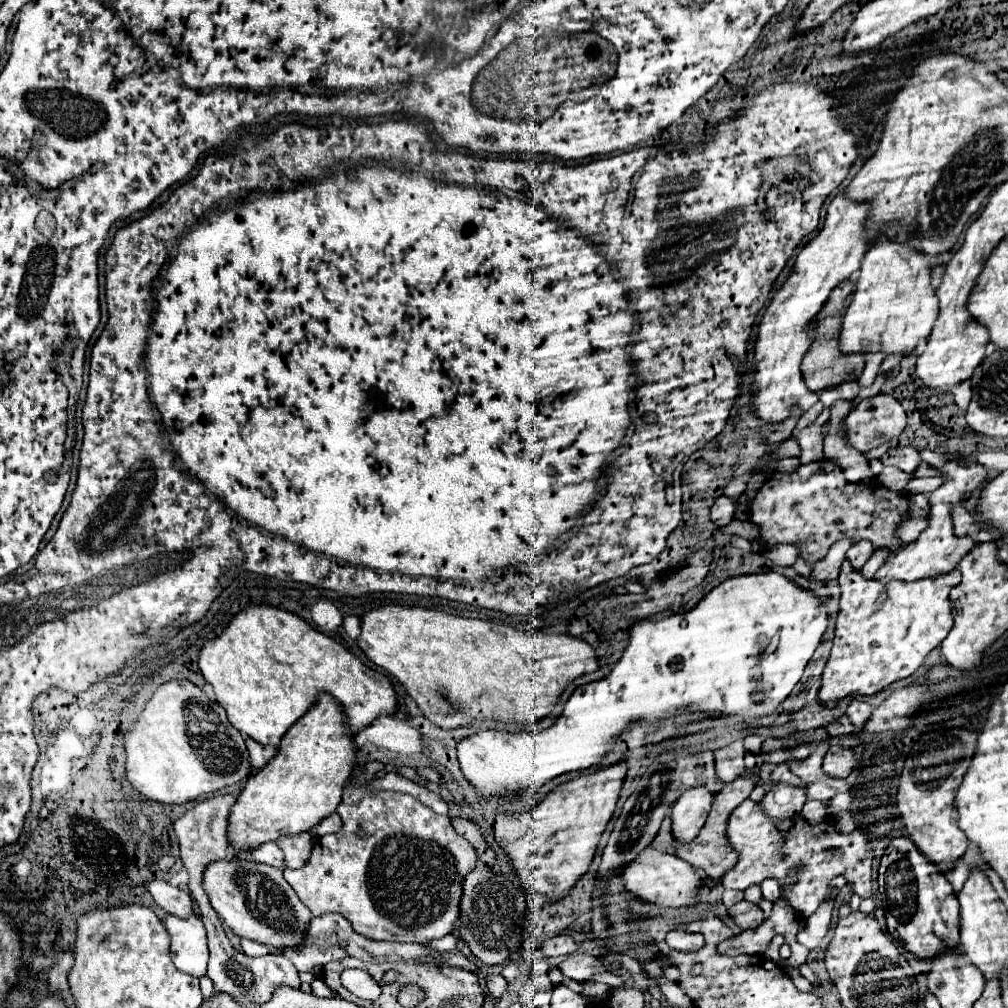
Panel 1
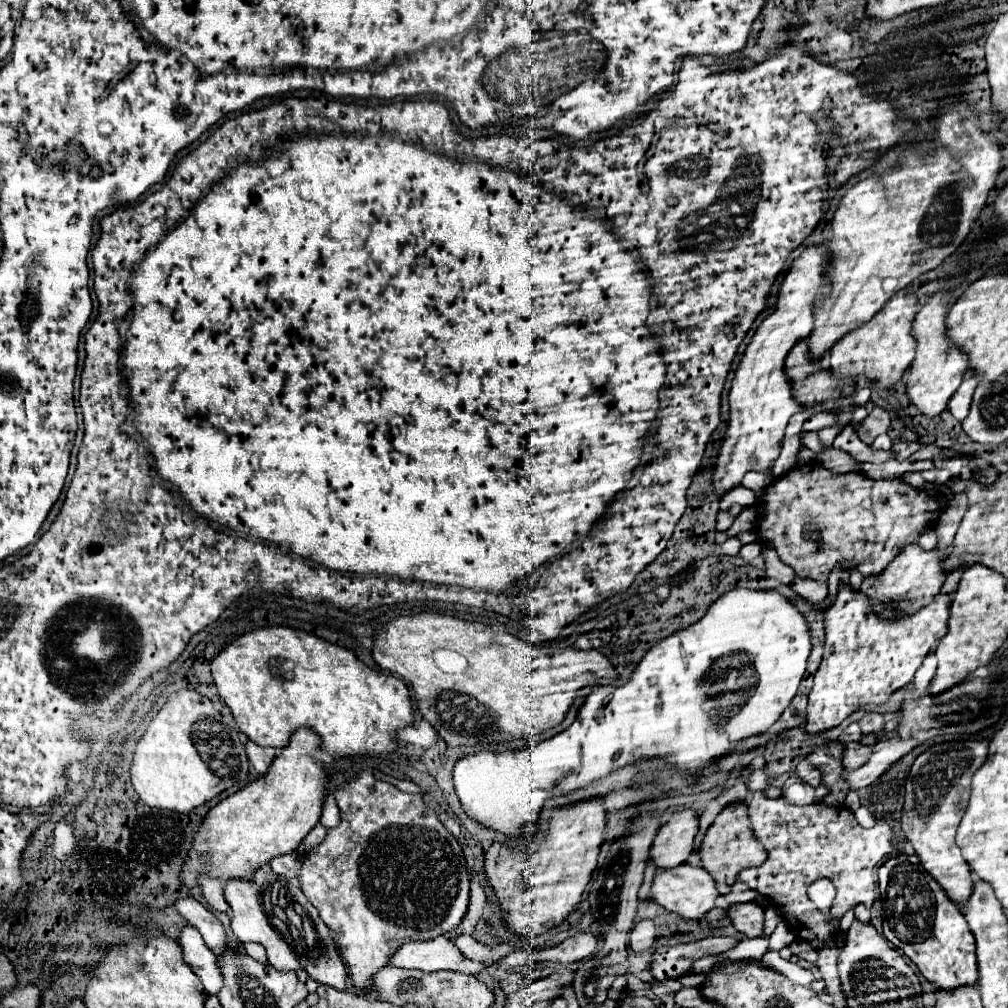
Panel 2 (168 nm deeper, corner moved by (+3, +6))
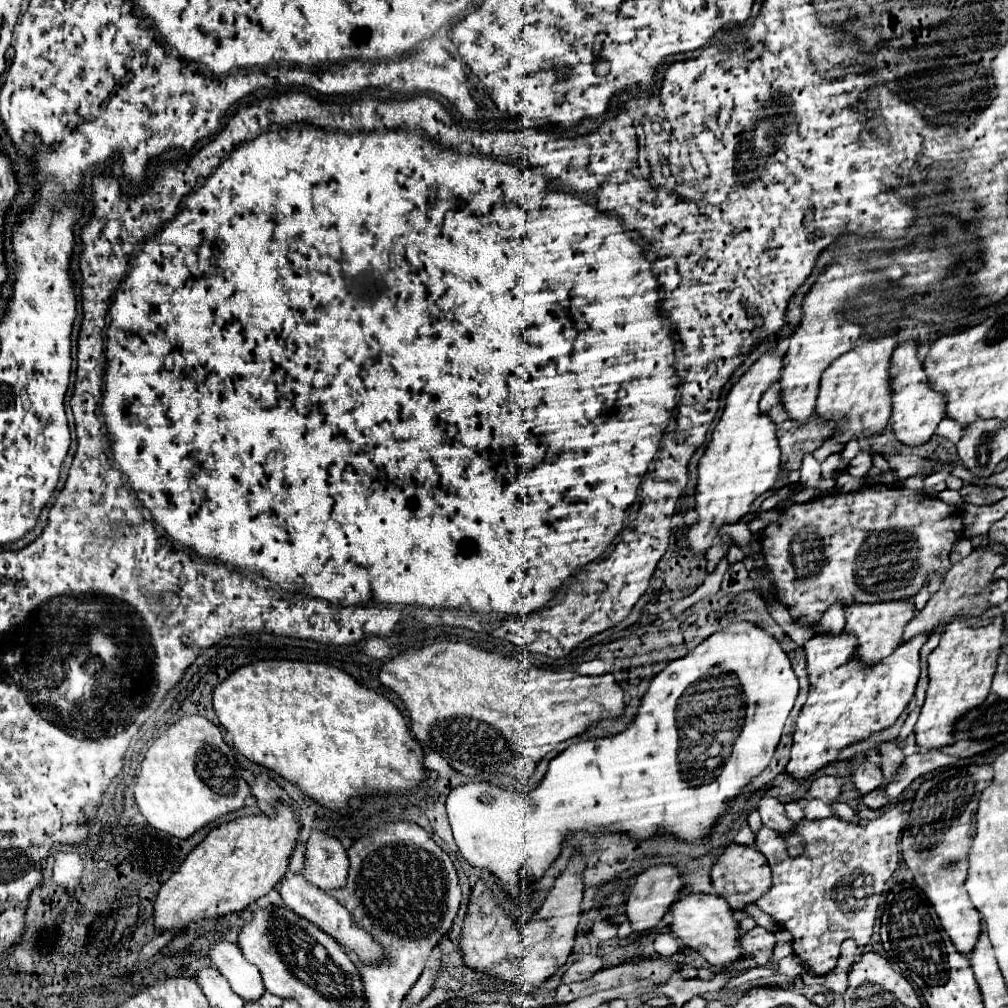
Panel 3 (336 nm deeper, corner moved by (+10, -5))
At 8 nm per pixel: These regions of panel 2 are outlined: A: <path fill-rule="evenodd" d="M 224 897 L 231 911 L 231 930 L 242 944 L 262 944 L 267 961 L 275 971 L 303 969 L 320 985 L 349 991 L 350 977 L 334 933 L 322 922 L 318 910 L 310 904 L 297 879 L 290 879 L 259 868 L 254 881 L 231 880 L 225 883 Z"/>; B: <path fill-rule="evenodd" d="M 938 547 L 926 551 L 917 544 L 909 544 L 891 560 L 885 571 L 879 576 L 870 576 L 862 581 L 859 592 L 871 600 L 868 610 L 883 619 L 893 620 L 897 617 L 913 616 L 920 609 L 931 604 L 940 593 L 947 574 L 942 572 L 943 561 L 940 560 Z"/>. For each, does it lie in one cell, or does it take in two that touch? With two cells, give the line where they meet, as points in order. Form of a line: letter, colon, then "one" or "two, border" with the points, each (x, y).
A: one
B: one

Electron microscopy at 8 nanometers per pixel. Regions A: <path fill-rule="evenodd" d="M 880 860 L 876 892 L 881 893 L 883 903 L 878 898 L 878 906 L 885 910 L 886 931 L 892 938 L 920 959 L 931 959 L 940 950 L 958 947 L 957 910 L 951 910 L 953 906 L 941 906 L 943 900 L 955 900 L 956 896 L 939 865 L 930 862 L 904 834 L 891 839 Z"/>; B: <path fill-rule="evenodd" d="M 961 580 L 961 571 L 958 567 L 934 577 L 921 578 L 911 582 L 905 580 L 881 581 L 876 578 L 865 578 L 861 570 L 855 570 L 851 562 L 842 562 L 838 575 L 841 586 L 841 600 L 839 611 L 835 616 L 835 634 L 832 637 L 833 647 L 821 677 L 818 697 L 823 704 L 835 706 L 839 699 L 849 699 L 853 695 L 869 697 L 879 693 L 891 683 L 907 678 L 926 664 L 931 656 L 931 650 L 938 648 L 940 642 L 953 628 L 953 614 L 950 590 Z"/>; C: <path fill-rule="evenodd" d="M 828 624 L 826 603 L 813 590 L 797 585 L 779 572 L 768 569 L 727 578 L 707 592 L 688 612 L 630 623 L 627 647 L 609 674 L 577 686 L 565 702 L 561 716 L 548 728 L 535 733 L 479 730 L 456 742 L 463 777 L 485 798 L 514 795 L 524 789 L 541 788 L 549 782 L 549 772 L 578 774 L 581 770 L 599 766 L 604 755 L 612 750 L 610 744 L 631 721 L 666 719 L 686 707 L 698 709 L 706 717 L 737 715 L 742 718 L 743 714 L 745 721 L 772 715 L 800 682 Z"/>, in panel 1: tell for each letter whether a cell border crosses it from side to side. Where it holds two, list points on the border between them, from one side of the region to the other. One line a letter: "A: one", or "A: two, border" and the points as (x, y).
A: one
B: one
C: one

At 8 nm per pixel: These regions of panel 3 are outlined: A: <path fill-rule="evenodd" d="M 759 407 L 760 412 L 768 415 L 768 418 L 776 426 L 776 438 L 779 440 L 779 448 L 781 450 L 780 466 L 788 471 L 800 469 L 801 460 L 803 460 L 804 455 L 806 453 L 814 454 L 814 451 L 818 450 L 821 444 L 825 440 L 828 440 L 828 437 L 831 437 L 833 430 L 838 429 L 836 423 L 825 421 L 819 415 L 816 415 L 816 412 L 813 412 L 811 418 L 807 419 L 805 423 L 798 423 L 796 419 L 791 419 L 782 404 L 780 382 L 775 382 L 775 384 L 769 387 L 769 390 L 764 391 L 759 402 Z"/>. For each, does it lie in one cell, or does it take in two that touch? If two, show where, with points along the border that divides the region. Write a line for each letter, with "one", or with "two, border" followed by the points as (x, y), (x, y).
A: one

